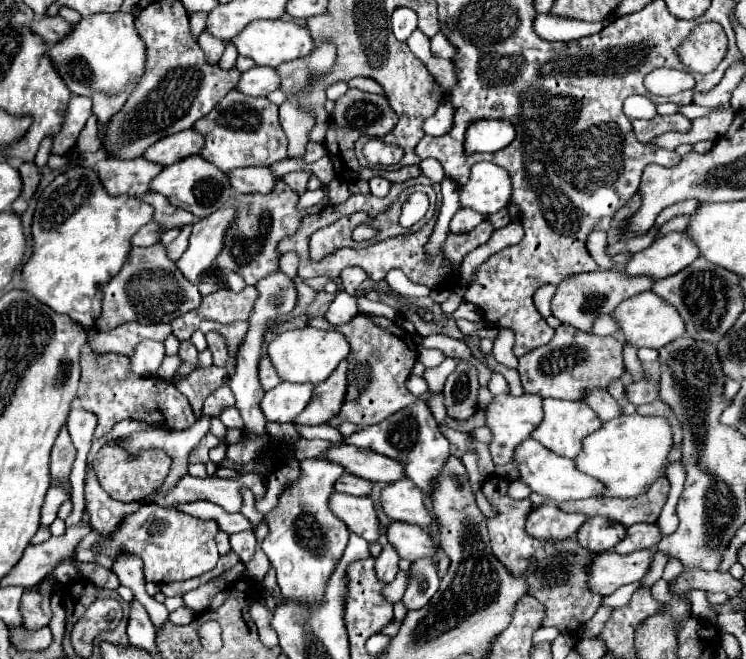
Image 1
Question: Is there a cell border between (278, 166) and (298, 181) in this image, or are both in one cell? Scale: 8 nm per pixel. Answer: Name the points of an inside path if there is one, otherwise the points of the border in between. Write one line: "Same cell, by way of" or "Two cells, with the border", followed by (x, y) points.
Two cells, with the border (283, 178), (287, 173), (301, 171), (307, 172)

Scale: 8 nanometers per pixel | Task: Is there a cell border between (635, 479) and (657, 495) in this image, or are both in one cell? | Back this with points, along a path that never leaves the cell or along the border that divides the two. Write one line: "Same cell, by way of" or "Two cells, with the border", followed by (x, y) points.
Two cells, with the border (602, 496), (606, 498), (629, 498), (637, 495), (642, 495), (644, 492), (648, 491), (648, 488), (659, 477), (665, 475)

